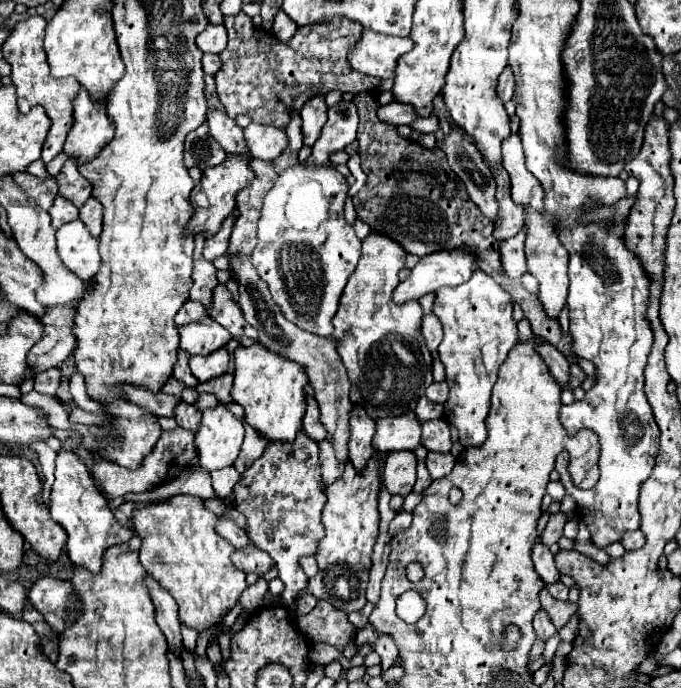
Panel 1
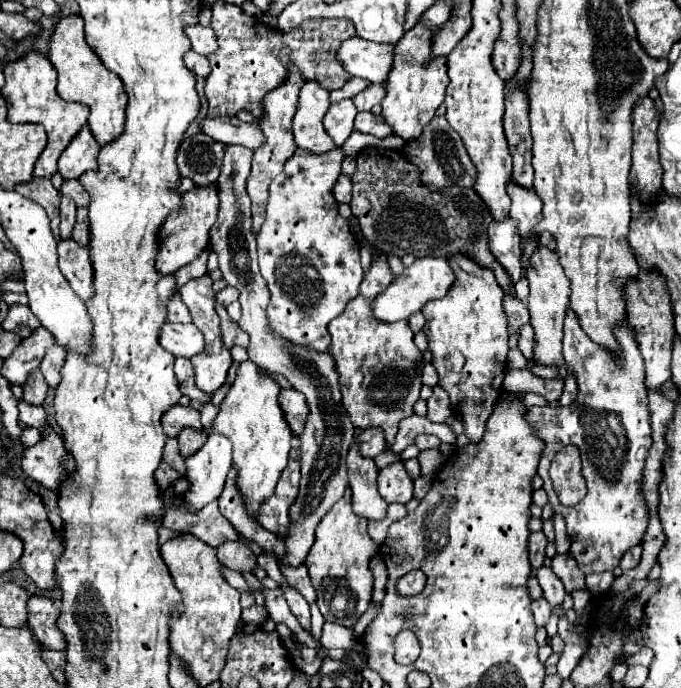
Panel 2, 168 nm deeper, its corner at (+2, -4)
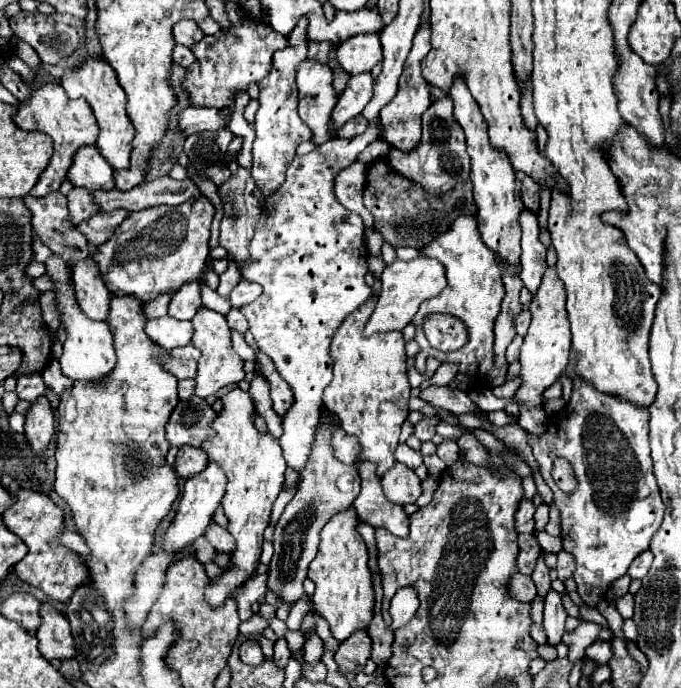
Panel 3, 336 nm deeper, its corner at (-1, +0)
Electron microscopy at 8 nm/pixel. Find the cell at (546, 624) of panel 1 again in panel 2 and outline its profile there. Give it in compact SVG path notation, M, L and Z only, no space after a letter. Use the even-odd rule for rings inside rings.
M538 599L532 603L532 613L534 613L534 621L538 627L546 627L550 615L552 615L552 607L544 601L544 599Z

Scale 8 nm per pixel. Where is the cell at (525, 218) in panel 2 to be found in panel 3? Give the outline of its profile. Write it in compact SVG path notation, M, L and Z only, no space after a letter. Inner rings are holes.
M525 209L521 213L521 227L523 227L523 239L521 239L521 281L523 285L529 289L529 293L535 297L541 279L547 271L547 263L545 263L545 245L541 245L539 241L539 223L535 213L531 213L529 209Z

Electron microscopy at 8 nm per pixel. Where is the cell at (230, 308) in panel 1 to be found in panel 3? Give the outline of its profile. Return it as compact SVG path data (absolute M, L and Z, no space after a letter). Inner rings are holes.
M241 279L239 285L231 291L229 299L231 299L233 307L245 307L245 305L253 303L261 293L263 293L263 287L259 283L251 283L251 281Z

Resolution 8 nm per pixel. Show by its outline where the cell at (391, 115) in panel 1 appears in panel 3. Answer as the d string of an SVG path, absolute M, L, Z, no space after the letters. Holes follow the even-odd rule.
M359 115L359 117L347 121L347 123L341 127L341 129L337 131L337 137L345 137L345 139L349 139L349 137L355 137L355 135L363 133L365 129L367 129L367 121L363 121L363 117Z

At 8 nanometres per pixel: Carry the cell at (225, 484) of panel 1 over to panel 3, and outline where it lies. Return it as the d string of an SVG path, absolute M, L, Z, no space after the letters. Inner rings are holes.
M37 397L25 413L25 437L35 453L47 449L51 437L55 435L55 417L47 397Z

